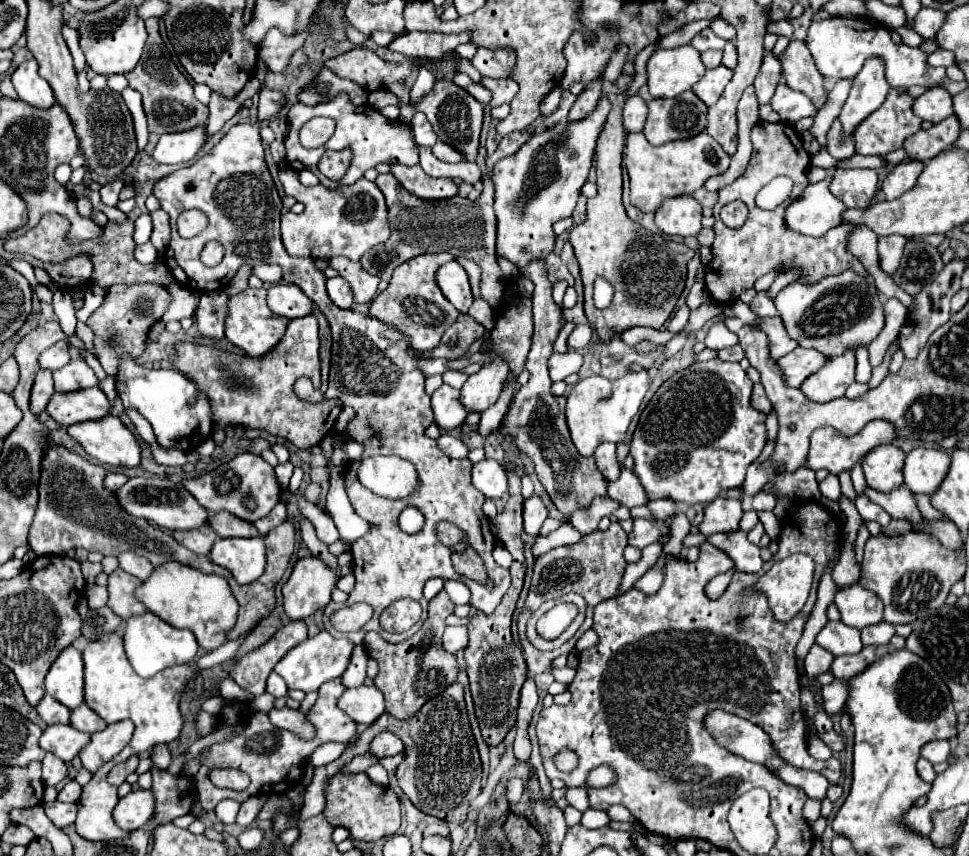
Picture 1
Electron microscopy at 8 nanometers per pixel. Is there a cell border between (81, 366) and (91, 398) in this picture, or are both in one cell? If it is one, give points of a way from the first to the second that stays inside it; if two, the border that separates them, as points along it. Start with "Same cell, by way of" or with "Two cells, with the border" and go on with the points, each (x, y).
Two cells, with the border (56, 392), (62, 394), (72, 394), (72, 392), (75, 391), (82, 391), (85, 389), (90, 389), (91, 387), (99, 386)

